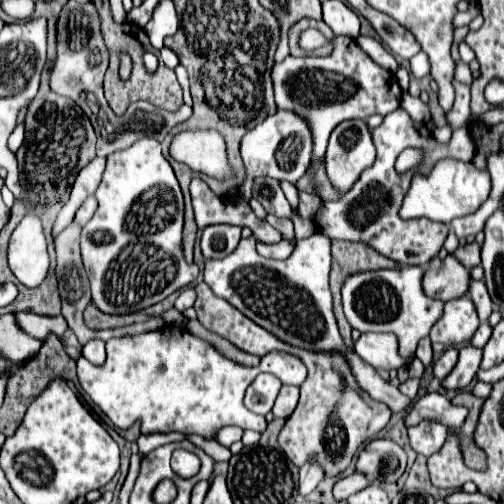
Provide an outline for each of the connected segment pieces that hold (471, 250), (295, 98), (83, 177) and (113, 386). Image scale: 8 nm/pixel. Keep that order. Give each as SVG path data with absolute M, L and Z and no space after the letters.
M476 242L458 246L458 248L452 252L452 256L454 256L462 266L466 266L466 268L470 270L470 268L474 268L474 266L480 264L480 246L478 246Z
M336 36L334 48L328 56L286 56L272 68L272 84L278 108L290 110L308 122L312 134L312 160L308 172L314 196L318 196L318 184L314 182L316 166L324 160L332 130L344 120L364 120L372 114L386 116L400 106L402 96L396 76L378 66L368 54L364 54L356 40L348 36Z
M96 156L94 160L90 160L90 162L78 172L78 176L76 176L76 180L74 180L74 184L72 184L72 196L70 196L70 200L66 202L66 206L64 206L64 210L62 210L62 216L60 216L62 222L56 222L56 224L54 224L54 236L68 226L68 222L72 220L74 212L80 208L80 204L84 202L84 198L94 194L98 182L100 182L102 170L105 170L105 166L106 158Z
M164 328L156 332L146 332L140 336L126 336L126 338L112 338L106 342L108 358L104 366L92 366L84 356L78 358L78 380L82 390L92 398L96 406L118 426L130 428L136 420L142 422L142 434L152 432L182 432L182 434L200 434L204 438L212 438L212 434L222 426L240 426L250 428L256 432L264 432L266 420L258 414L252 414L244 408L242 398L246 386L260 372L272 372L280 378L283 385L300 386L306 380L306 366L300 360L286 352L270 352L262 358L262 362L254 368L240 366L220 352L216 352L208 342L192 336L186 328Z

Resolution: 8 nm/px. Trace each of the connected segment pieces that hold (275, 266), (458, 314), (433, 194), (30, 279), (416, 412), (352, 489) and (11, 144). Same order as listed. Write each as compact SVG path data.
M316 232L298 242L292 256L286 260L270 260L256 252L254 238L242 238L238 248L220 260L206 260L204 282L212 292L234 308L238 308L252 322L272 332L282 342L310 350L310 352L338 352L346 358L358 386L374 400L384 402L392 412L400 412L410 404L410 398L404 396L396 386L386 382L370 364L366 364L356 352L348 350L340 332L338 322L332 310L332 292L328 284L330 274L330 240Z
M468 296L444 302L444 312L430 330L432 342L440 342L446 348L466 344L478 328L478 314L474 302Z
M442 158L428 174L414 174L412 184L404 196L400 218L428 218L450 224L458 216L476 212L490 194L490 178L486 170L478 170L472 162Z
M28 214L12 232L8 254L8 266L24 286L36 288L42 284L50 258L42 234L42 224L34 214Z
M434 392L434 394L424 394L410 406L410 410L404 416L404 424L406 428L410 428L416 426L420 420L436 420L446 426L460 426L466 414L468 412L464 408L452 406L446 396Z
M350 474L346 478L340 478L334 488L332 488L332 496L334 500L346 500L350 494L360 492L362 488L366 488L370 482L364 478L364 474Z
M18 124L18 126L14 128L14 134L12 134L10 140L8 140L8 148L10 148L12 152L16 152L16 150L22 146L22 142L24 142L24 124Z

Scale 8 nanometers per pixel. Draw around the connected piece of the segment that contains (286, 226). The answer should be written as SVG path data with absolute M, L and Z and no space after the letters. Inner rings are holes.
M266 216L266 220L282 234L282 238L284 240L290 240L290 242L294 242L294 226L292 226L292 222L288 222L286 218L276 218L276 216Z

